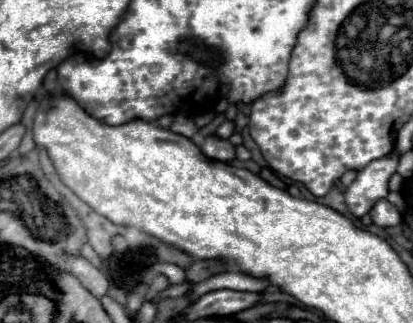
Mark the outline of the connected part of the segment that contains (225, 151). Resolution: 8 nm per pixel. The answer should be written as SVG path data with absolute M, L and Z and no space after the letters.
M215 133L209 135L209 137L203 141L201 151L203 151L207 157L217 159L217 161L225 161L225 163L235 159L235 149L233 149L233 145L231 145L227 139L217 137Z

